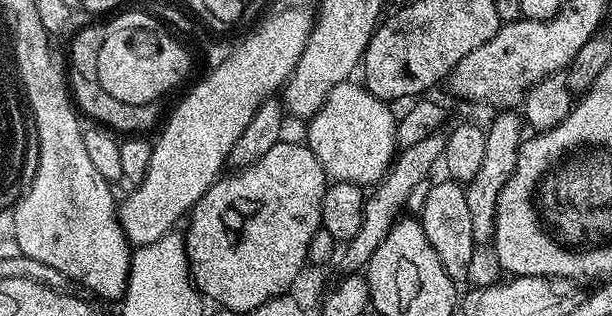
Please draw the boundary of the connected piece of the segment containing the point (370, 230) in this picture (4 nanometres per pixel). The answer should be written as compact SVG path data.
M441 132L419 140L419 144L404 147L394 157L389 173L368 191L363 208L363 224L359 224L359 232L355 232L350 242L344 243L336 259L335 266L341 269L342 275L361 274L368 267L371 256L375 256L375 248L383 244L383 240L387 238L387 232L391 230L397 219L402 217L407 204L407 196L411 196L415 184L426 181L430 177L428 174L432 172L433 165L436 162L438 165L444 157L445 134Z

